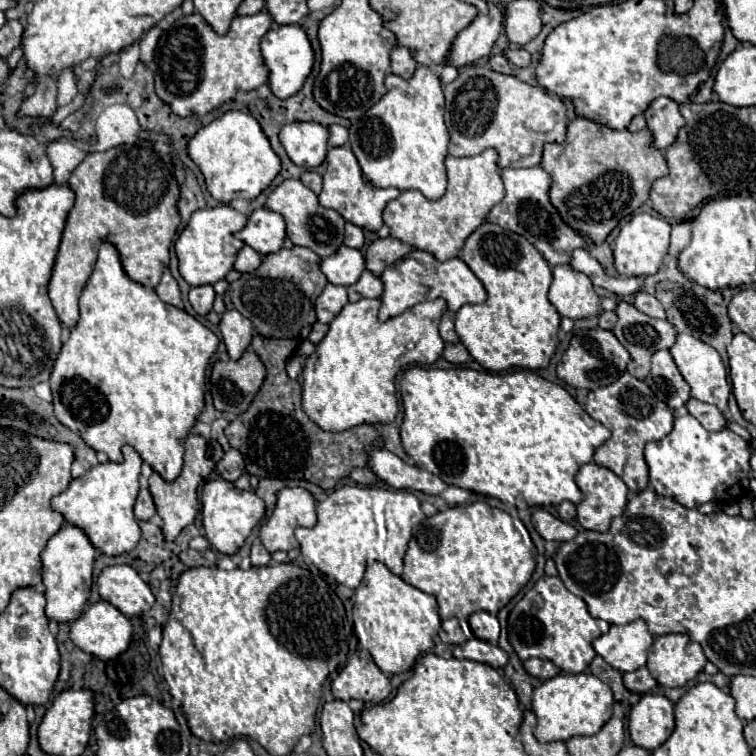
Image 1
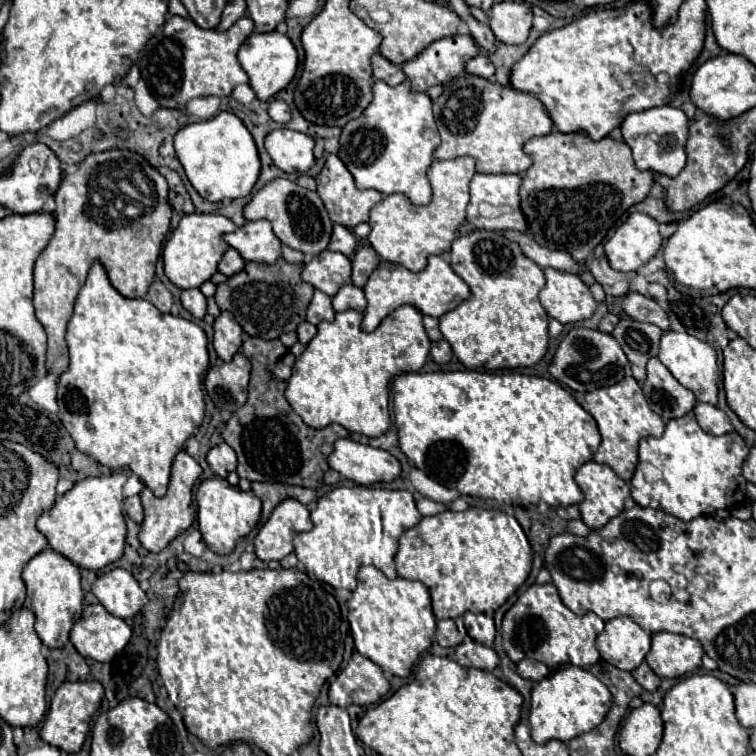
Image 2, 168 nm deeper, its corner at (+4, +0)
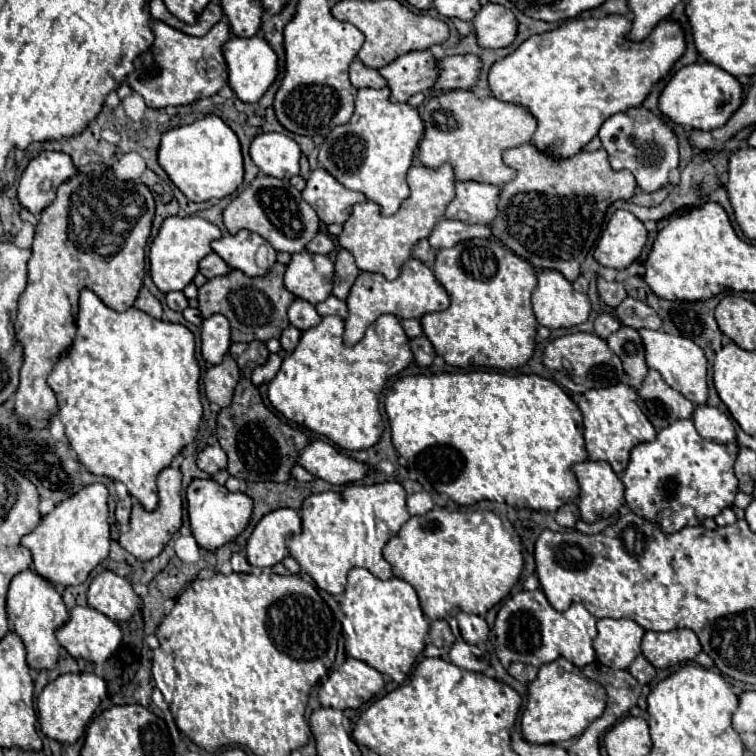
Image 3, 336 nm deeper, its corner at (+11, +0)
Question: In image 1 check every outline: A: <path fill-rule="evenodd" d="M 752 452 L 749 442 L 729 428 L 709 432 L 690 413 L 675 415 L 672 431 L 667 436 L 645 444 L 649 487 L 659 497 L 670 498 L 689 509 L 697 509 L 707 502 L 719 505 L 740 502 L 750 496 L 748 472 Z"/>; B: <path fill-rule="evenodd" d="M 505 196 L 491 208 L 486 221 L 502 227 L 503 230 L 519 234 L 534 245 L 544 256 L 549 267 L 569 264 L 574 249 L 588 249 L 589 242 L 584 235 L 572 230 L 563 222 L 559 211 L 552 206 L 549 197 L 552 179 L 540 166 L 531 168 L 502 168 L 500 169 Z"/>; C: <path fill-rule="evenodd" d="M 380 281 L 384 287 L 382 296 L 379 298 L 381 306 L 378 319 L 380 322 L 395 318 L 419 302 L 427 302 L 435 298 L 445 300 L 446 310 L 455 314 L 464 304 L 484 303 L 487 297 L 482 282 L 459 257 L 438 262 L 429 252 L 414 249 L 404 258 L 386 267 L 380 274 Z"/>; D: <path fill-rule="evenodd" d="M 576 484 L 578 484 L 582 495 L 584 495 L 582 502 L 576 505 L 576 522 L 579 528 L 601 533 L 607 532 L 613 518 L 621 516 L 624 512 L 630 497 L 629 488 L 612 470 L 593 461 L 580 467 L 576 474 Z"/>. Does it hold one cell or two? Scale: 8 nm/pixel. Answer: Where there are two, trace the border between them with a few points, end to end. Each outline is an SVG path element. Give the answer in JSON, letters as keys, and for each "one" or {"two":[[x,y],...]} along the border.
{"A":"one","B":"one","C":"one","D":"one"}

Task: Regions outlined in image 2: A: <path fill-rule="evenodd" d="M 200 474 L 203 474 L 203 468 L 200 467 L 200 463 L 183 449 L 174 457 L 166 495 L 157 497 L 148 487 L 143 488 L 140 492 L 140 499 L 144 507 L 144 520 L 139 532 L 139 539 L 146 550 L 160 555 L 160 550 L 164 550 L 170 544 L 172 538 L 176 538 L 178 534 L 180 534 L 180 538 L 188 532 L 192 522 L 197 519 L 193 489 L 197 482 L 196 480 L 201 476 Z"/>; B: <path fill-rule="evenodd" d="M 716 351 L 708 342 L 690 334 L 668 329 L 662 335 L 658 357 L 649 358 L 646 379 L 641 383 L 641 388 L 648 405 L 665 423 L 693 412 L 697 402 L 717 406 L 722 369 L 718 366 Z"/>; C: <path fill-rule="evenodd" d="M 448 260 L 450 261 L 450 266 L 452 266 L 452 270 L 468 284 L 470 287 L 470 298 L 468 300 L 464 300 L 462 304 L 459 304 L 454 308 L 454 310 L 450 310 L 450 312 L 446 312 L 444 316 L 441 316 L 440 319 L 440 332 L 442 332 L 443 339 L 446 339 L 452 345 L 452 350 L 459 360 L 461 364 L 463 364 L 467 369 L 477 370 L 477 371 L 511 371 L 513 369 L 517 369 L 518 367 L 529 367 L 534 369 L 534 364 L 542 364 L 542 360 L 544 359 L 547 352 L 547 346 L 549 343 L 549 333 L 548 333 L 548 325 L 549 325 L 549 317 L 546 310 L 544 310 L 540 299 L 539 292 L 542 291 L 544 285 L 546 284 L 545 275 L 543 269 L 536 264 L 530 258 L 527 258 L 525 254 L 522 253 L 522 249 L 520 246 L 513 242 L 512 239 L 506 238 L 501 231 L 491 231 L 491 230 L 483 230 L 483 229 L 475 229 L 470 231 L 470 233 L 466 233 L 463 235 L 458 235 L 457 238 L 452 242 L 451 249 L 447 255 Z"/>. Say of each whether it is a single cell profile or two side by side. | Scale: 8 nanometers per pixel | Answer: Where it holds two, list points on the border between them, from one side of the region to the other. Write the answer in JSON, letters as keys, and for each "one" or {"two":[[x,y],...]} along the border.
{"A":"one","B":{"two":[[656,357],[692,392],[697,401]]},"C":"one"}

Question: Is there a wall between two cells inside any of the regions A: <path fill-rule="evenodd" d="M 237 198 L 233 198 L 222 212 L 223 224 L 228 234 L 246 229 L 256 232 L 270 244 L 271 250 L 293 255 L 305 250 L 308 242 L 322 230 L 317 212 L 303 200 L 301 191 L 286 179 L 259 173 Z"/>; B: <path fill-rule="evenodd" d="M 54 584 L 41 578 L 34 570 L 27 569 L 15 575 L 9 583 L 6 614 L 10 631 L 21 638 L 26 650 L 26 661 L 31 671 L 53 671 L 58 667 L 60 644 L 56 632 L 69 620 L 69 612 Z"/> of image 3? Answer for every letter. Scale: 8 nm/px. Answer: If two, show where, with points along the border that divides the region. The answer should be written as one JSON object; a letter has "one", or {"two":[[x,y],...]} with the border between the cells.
{"A":"one","B":"one"}

